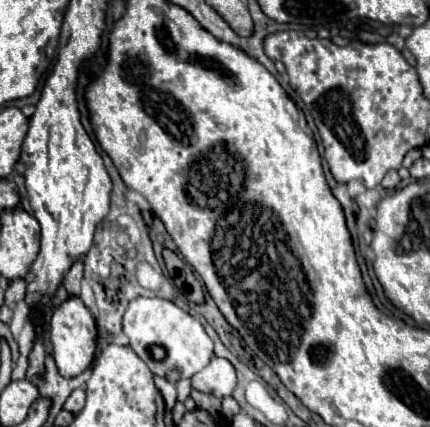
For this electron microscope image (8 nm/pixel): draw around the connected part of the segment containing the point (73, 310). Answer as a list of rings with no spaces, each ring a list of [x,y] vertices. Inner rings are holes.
[[[69,295],[67,301],[55,307],[53,317],[49,321],[49,339],[51,339],[51,355],[63,377],[75,377],[91,365],[95,355],[95,335],[97,335],[95,317],[91,315],[89,307],[83,303],[81,297]]]

